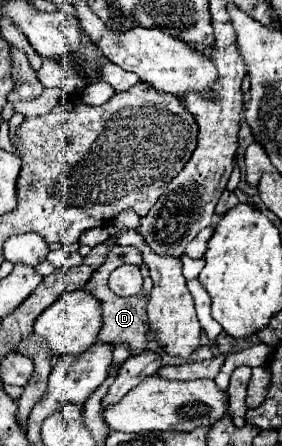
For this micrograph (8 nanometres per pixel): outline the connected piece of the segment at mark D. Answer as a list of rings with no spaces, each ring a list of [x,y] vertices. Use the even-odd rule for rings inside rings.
[[[114,246],[110,252],[108,252],[108,260],[92,274],[90,282],[84,286],[84,292],[92,294],[94,298],[98,298],[98,302],[102,304],[102,330],[98,334],[98,340],[104,342],[104,344],[128,344],[130,350],[132,350],[132,356],[134,354],[140,354],[146,350],[148,346],[148,338],[152,334],[150,330],[150,324],[148,324],[148,314],[146,314],[146,304],[148,304],[148,296],[150,296],[150,290],[152,290],[152,278],[148,276],[148,270],[142,266],[142,260],[140,260],[140,252],[132,246]],[[122,264],[138,264],[142,268],[142,276],[144,276],[144,288],[140,294],[136,296],[128,296],[128,298],[120,298],[116,296],[110,288],[108,288],[108,276],[114,268],[122,266]]]

